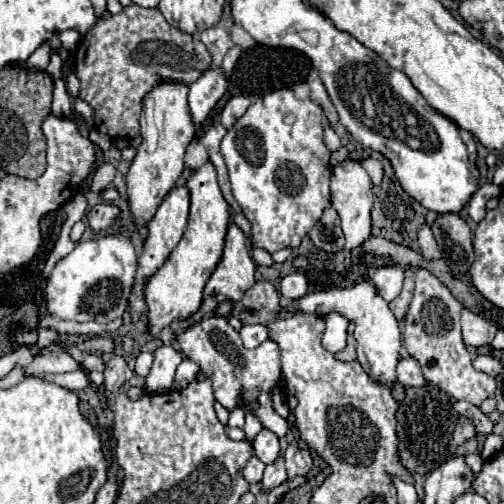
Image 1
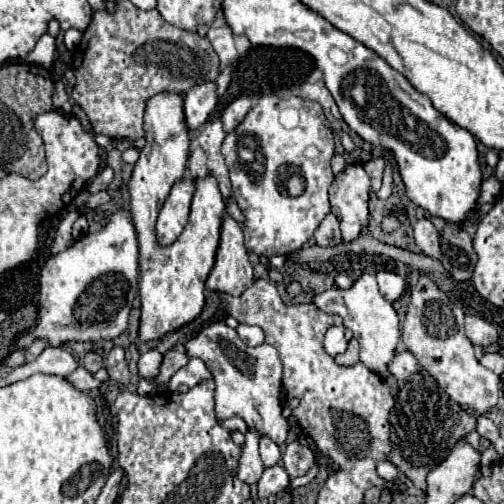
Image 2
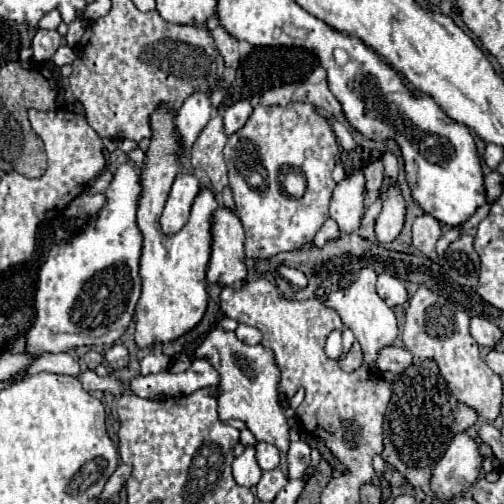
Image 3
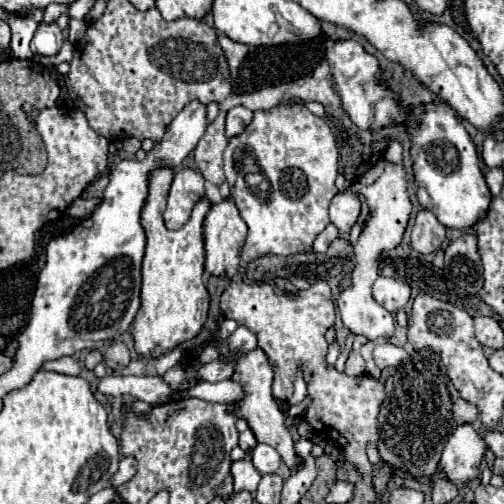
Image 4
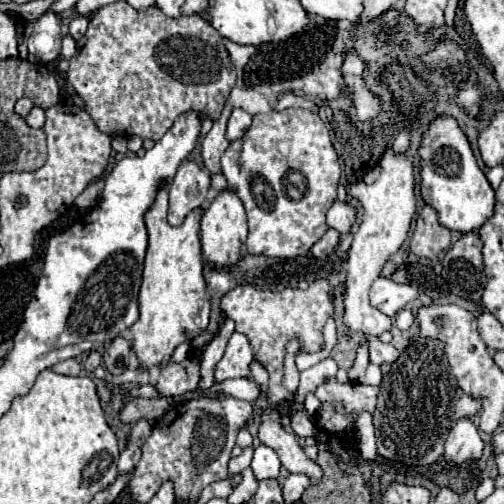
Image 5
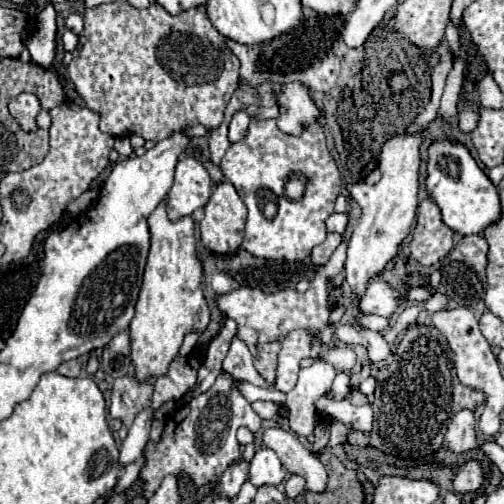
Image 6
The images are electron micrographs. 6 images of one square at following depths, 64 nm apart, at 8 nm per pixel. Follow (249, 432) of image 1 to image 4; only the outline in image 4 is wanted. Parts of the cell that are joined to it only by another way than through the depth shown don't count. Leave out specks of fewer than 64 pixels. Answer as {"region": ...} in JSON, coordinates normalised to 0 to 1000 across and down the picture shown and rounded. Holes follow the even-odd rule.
{"region":[[[472,913],[460,921],[460,944],[464,944],[464,980],[484,976],[484,972],[504,980],[520,948],[500,925],[500,917],[484,917],[484,913]]]}

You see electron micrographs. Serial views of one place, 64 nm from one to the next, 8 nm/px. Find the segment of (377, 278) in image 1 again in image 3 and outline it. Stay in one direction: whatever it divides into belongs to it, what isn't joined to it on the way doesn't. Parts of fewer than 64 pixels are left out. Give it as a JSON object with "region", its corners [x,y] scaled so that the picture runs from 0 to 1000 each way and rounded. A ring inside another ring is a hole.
{"region":[[[754,544],[754,548],[750,548],[746,579],[750,579],[750,587],[754,587],[774,611],[798,607],[798,603],[806,599],[806,591],[810,591],[806,567],[802,567],[790,552],[770,548],[770,544]]]}

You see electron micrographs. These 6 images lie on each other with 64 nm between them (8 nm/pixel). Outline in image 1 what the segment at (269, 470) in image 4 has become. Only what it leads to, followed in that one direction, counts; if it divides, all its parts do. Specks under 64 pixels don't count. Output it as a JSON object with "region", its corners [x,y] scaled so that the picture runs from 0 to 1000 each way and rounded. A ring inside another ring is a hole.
{"region":[[[520,853],[508,873],[504,873],[504,901],[524,917],[524,921],[540,921],[548,917],[548,909],[556,905],[556,881],[552,869],[536,857],[536,853]]]}

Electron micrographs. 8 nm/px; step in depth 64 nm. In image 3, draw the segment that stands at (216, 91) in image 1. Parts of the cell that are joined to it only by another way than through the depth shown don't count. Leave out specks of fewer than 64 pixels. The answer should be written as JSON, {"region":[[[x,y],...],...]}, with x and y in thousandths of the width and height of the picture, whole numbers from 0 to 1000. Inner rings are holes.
{"region":[[[381,187],[377,194],[369,194],[345,238],[361,302],[377,298],[377,290],[389,282],[389,270],[405,258],[405,246],[413,246],[417,230],[421,210],[413,187]]]}

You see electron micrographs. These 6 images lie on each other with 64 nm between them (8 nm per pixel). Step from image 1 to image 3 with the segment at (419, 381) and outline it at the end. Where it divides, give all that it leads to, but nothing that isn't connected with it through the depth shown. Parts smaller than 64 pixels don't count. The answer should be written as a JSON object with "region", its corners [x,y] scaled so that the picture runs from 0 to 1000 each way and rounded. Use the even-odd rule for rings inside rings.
{"region":[[[770,687],[770,690],[758,690],[754,694],[754,706],[746,710],[746,718],[750,718],[750,730],[758,738],[762,734],[774,734],[782,742],[794,742],[806,726],[817,722],[817,702],[806,690]]]}

